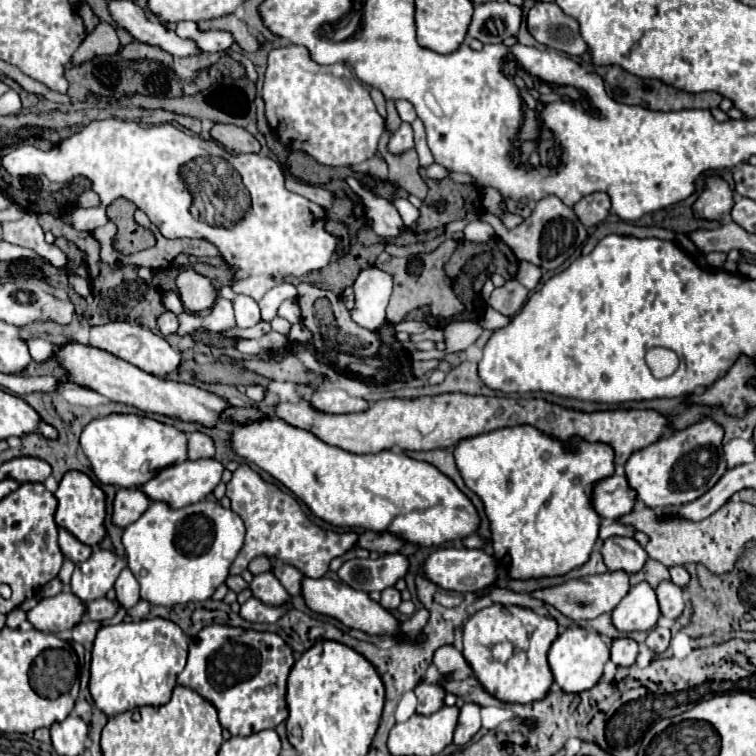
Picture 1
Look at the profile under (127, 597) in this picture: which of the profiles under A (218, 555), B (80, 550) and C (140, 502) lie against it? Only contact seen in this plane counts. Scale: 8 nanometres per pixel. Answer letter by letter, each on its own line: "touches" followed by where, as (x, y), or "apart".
A: touches (136, 580)
B: apart
C: apart

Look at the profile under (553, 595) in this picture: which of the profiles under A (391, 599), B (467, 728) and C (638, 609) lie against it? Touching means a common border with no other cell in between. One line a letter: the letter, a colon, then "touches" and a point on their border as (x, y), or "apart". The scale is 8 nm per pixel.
A: apart
B: apart
C: touches (620, 600)

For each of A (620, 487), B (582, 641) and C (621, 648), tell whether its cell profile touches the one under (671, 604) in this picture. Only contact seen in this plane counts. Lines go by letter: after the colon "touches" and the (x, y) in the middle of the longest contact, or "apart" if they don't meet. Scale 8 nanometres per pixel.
A: apart
B: apart
C: apart

